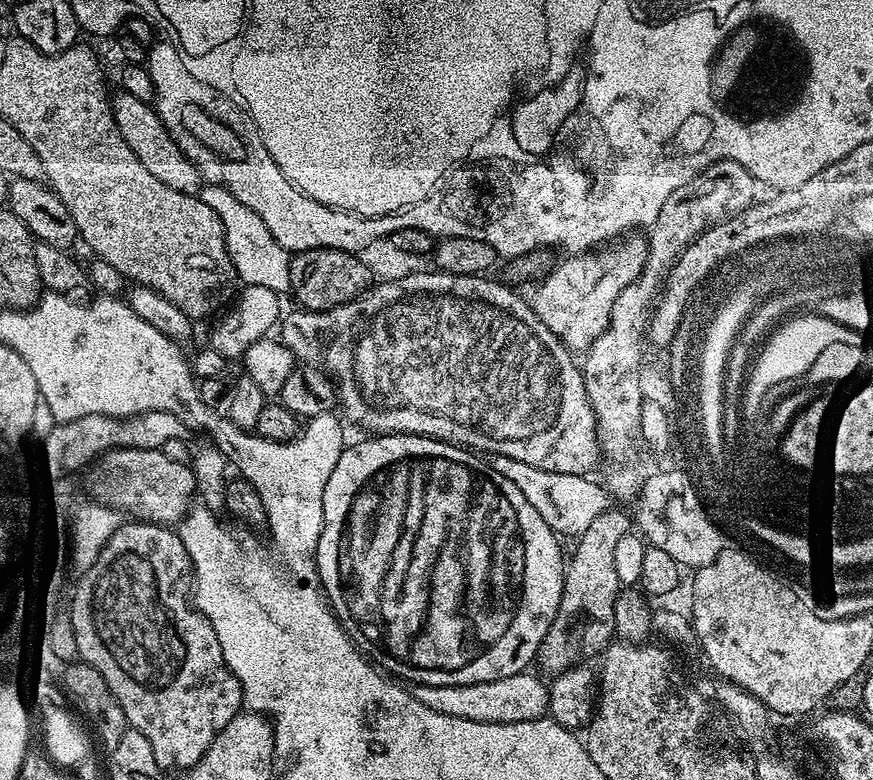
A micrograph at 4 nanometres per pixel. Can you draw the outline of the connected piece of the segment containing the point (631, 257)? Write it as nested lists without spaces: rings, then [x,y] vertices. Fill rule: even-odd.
[[[638,234],[623,237],[620,241],[597,250],[589,250],[569,255],[560,265],[553,267],[539,281],[536,293],[530,296],[533,311],[558,336],[561,342],[573,353],[583,354],[589,346],[608,328],[609,318],[618,294],[639,277],[645,266],[648,254],[647,239]]]

